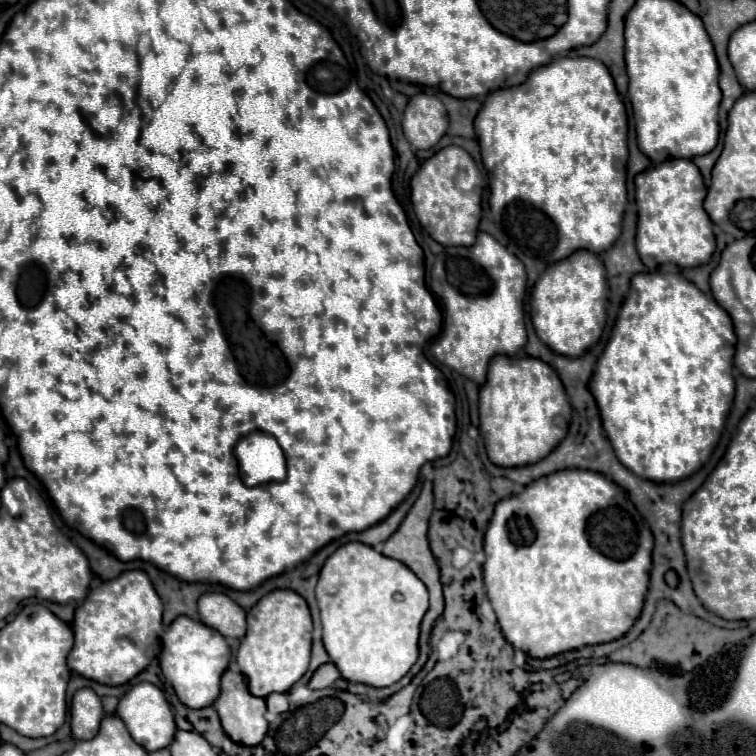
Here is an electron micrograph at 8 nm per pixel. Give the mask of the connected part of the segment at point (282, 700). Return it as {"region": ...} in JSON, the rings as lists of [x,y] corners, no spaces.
{"region":[[[274,692],[274,694],[270,694],[270,696],[266,698],[266,704],[268,704],[268,710],[270,710],[270,712],[276,712],[276,714],[288,710],[288,698],[286,698],[286,694]]]}

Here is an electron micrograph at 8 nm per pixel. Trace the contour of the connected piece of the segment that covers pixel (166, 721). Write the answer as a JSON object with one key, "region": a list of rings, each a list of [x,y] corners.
{"region":[[[138,682],[136,686],[132,686],[118,704],[116,714],[122,718],[122,722],[128,726],[128,732],[132,734],[132,738],[136,740],[136,744],[144,746],[148,752],[166,748],[168,742],[172,742],[174,734],[176,734],[176,724],[174,724],[174,716],[172,710],[162,694],[162,690],[150,682]]]}

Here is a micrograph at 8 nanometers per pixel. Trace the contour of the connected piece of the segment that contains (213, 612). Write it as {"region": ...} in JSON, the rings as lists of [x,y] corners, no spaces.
{"region":[[[222,592],[202,594],[198,614],[206,626],[216,628],[226,638],[242,638],[246,634],[246,612]]]}

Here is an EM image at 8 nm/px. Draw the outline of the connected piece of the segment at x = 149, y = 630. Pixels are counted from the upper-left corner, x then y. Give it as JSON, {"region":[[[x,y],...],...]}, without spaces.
{"region":[[[126,570],[88,594],[84,604],[76,610],[72,630],[76,642],[68,654],[70,670],[76,670],[84,678],[118,686],[142,672],[150,664],[152,656],[158,656],[162,636],[162,600],[146,572]]]}

